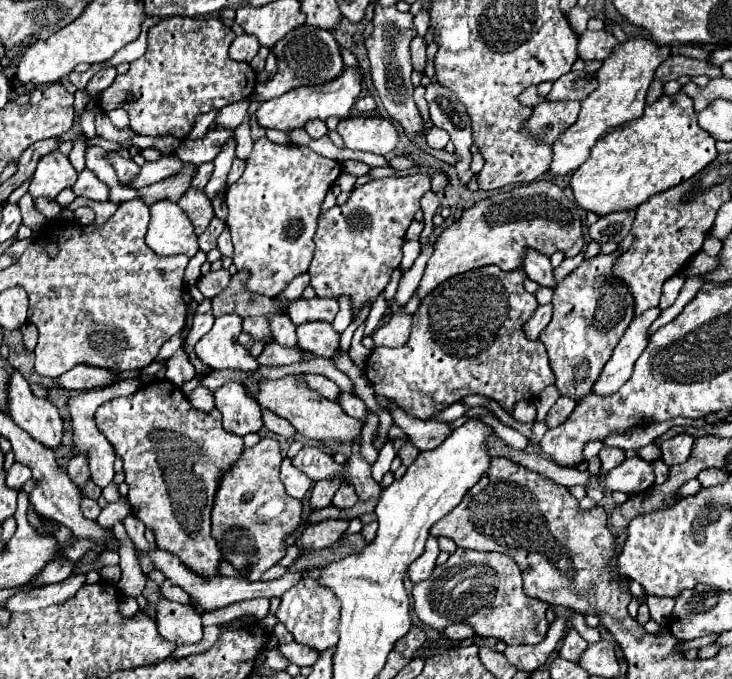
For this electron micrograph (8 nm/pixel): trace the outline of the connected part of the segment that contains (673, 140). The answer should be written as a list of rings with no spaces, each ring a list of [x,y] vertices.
[[[684,93],[662,95],[644,109],[642,117],[604,133],[592,147],[586,163],[572,173],[570,187],[582,209],[602,217],[614,211],[636,209],[652,195],[694,177],[714,157],[714,139],[698,127],[692,99]]]

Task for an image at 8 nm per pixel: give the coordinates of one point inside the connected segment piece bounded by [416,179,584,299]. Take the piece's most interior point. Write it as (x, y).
(497, 230)

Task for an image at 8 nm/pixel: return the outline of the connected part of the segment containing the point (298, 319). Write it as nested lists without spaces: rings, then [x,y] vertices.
[[[300,297],[300,299],[294,299],[288,303],[286,313],[294,325],[300,325],[306,321],[332,321],[338,313],[338,303],[336,303],[336,299]]]

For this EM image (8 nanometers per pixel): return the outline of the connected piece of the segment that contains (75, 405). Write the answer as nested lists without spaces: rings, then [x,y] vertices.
[[[122,379],[120,383],[116,383],[116,387],[104,387],[104,389],[90,389],[90,391],[82,391],[76,397],[68,397],[66,401],[66,409],[70,413],[72,419],[72,427],[74,427],[74,445],[70,451],[70,457],[76,455],[86,455],[88,457],[88,465],[90,465],[90,473],[92,473],[92,481],[98,487],[106,487],[112,477],[114,477],[114,449],[108,443],[108,439],[104,439],[104,435],[98,431],[96,423],[94,423],[94,411],[108,399],[114,399],[118,395],[130,395],[140,387],[140,379]]]

